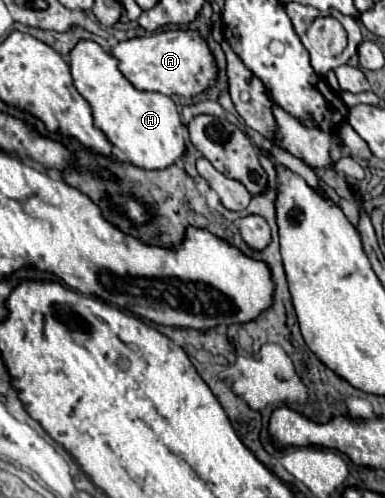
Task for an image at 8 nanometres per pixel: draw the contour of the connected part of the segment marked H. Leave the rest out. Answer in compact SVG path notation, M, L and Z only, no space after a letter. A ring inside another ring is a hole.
M80 41L70 51L74 87L90 103L94 125L140 169L166 169L186 155L184 125L176 103L162 93L138 91L118 69L118 61L92 41Z

